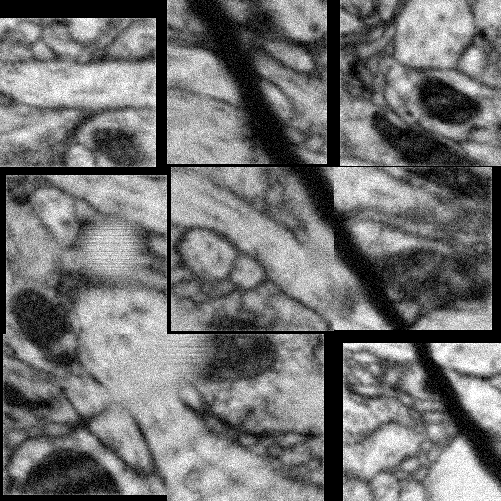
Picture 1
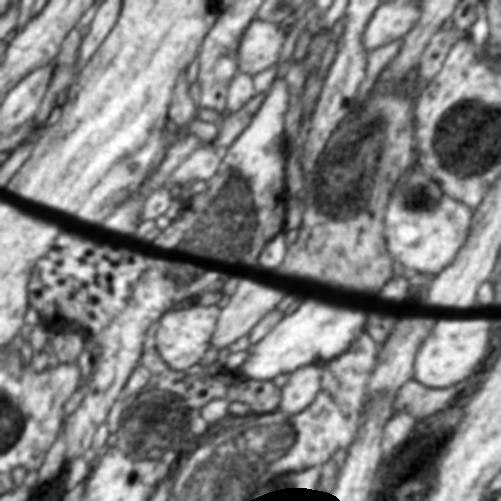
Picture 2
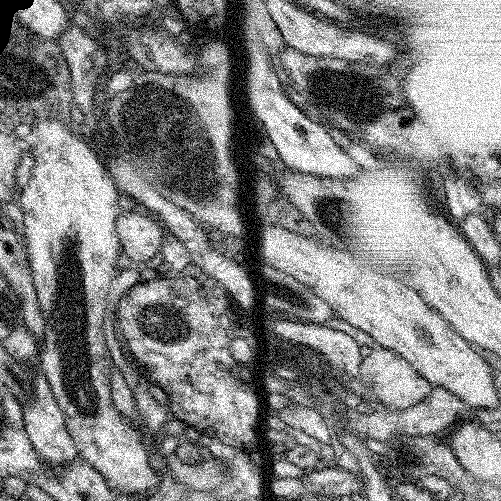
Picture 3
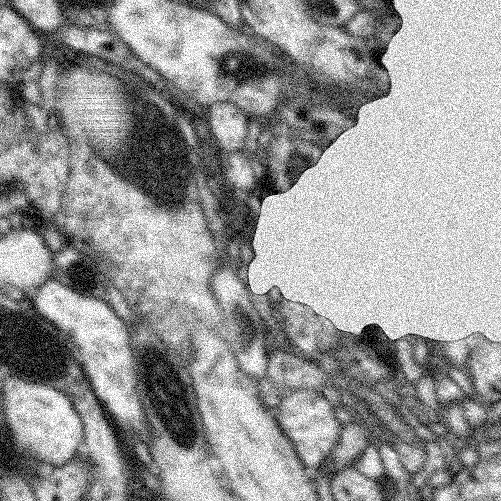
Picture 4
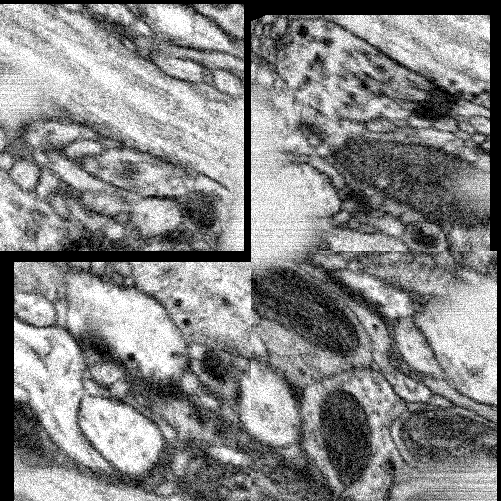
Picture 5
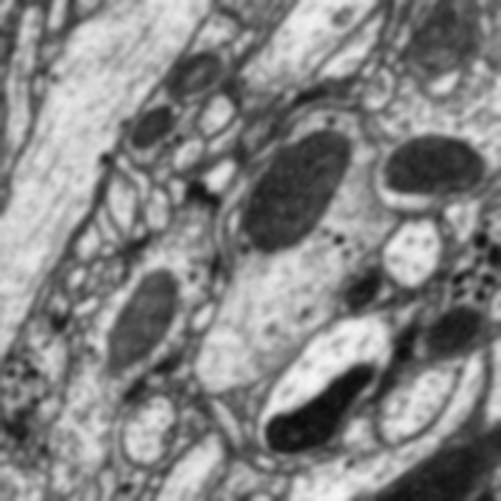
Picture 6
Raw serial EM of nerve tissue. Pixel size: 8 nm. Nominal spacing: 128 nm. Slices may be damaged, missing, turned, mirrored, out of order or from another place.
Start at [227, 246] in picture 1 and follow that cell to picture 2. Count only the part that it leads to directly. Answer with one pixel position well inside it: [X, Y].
[260, 46]

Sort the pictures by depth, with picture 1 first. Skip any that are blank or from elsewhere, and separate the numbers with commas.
1, 3, 4, 6, 5, 2

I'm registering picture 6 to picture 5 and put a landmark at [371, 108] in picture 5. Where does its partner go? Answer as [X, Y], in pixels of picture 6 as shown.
[70, 353]

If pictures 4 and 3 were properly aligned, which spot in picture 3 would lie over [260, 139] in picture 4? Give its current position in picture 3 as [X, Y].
[132, 279]

